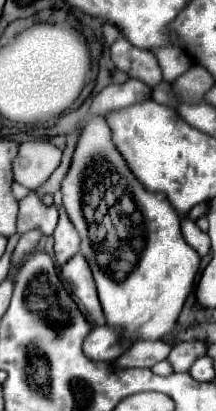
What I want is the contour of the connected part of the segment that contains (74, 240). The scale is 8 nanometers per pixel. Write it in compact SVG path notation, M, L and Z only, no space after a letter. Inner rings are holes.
M60 208L60 220L58 220L58 226L54 230L54 254L56 254L56 262L62 266L78 250L80 250L80 236L78 236L74 224L70 222L68 214L64 212L64 208Z

